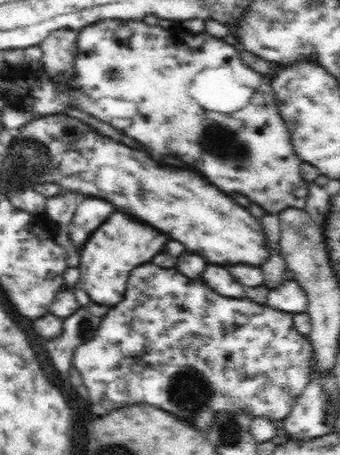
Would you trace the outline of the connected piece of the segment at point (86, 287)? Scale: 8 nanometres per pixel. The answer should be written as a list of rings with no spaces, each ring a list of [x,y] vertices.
[[[122,212],[110,214],[110,218],[97,228],[96,232],[86,239],[80,248],[79,280],[76,287],[82,288],[94,302],[113,306],[124,298],[130,272],[150,262],[156,254],[164,250],[168,242],[166,234],[140,224],[134,218],[128,218]]]

